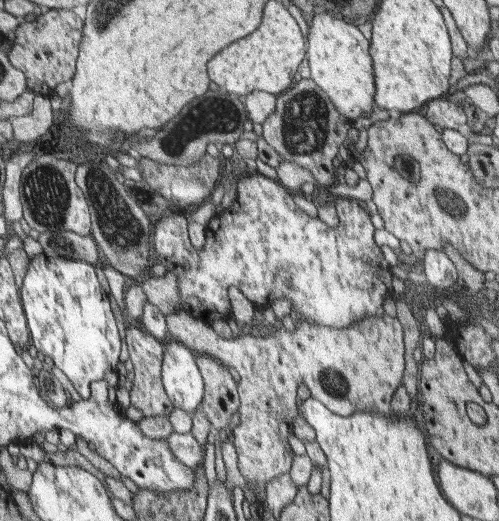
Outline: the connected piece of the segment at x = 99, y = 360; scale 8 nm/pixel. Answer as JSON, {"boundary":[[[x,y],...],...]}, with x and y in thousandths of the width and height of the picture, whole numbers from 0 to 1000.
{"boundary":[[[88,486],[60,497],[44,549],[66,664],[104,687],[168,768],[182,762],[192,731],[212,731],[218,770],[234,772],[230,704],[240,695],[240,637],[216,564],[196,545],[188,509],[168,499],[104,495]]]}

